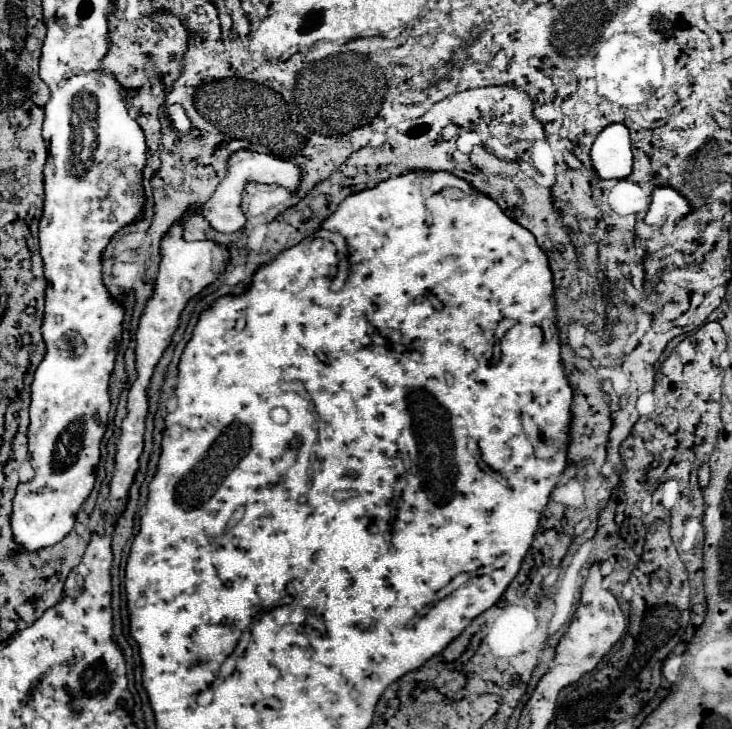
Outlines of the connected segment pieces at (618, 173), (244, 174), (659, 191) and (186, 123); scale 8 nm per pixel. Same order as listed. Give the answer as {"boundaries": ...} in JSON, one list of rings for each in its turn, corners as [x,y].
{"boundaries":[[[[622,124],[604,128],[592,144],[592,165],[602,179],[624,179],[632,173],[633,153],[628,130]]],[[[238,150],[229,158],[228,170],[224,180],[218,185],[216,192],[210,196],[210,200],[200,204],[200,208],[240,208],[244,184],[250,182],[250,180],[264,182],[264,184],[280,184],[282,188],[294,192],[300,184],[300,168],[294,166],[292,162],[276,158],[276,156],[258,154],[258,152],[252,152],[252,150]]],[[[660,186],[652,194],[652,204],[644,218],[646,224],[664,224],[666,220],[680,220],[690,212],[690,204],[670,186]]],[[[172,104],[172,106],[166,106],[166,116],[170,120],[170,128],[182,136],[190,134],[192,132],[192,122],[190,118],[186,116],[184,108],[180,104]]]]}

